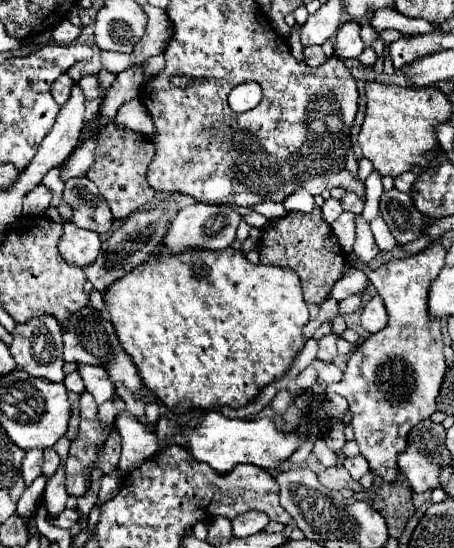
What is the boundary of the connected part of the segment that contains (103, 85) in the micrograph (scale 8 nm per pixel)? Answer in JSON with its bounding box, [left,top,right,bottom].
[97,69,115,104]

